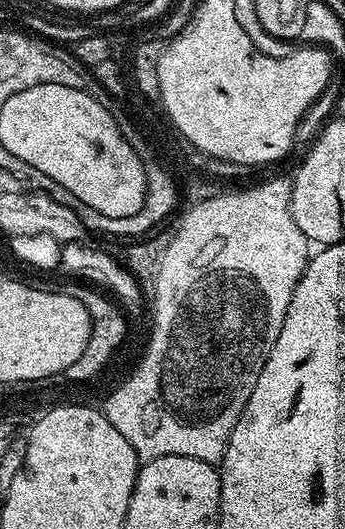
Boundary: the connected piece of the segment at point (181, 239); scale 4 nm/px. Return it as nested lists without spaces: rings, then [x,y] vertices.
[[[274,176],[269,179],[266,185],[262,186],[262,190],[249,190],[246,194],[238,194],[238,198],[217,198],[214,202],[206,202],[206,206],[198,206],[198,210],[194,210],[194,214],[190,214],[190,218],[186,218],[186,222],[182,222],[182,234],[178,234],[178,238],[174,238],[174,246],[170,246],[166,250],[166,262],[161,262],[160,273],[158,274],[158,330],[148,334],[147,346],[150,347],[150,358],[145,358],[142,362],[142,371],[136,374],[131,382],[126,382],[126,387],[119,391],[115,398],[110,398],[110,418],[108,424],[112,424],[112,428],[116,428],[120,432],[120,436],[124,436],[124,440],[128,440],[128,444],[132,444],[132,448],[137,452],[139,459],[149,460],[151,458],[159,458],[160,456],[192,456],[192,460],[204,460],[211,464],[221,463],[226,451],[226,441],[232,436],[232,428],[236,424],[236,420],[240,420],[240,416],[248,404],[248,396],[252,396],[252,388],[256,388],[256,380],[272,352],[272,344],[276,344],[276,336],[280,336],[280,327],[284,324],[284,316],[288,316],[288,304],[292,304],[292,292],[302,278],[302,273],[306,271],[306,263],[312,257],[311,243],[307,242],[304,232],[300,232],[300,228],[296,228],[296,220],[292,220],[290,184],[291,179],[289,177],[275,178]]]

